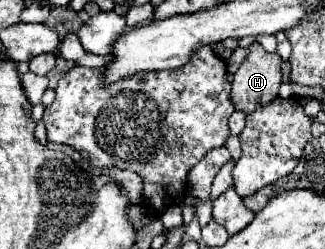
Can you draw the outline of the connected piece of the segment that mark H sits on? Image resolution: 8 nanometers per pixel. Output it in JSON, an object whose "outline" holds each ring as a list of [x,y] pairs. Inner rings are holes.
{"outline":[[[260,44],[250,46],[248,58],[240,64],[232,80],[230,100],[234,110],[252,114],[258,106],[270,104],[278,98],[282,84],[282,58],[266,52]]]}

